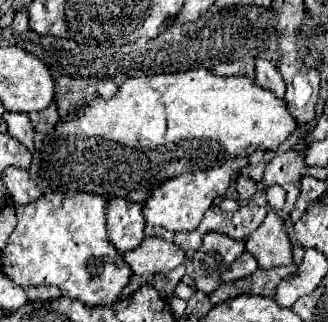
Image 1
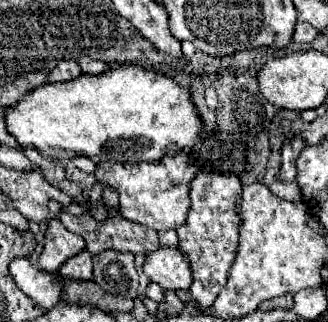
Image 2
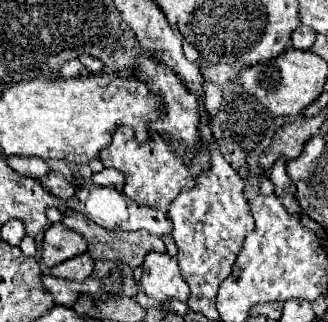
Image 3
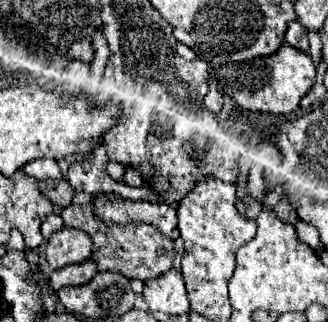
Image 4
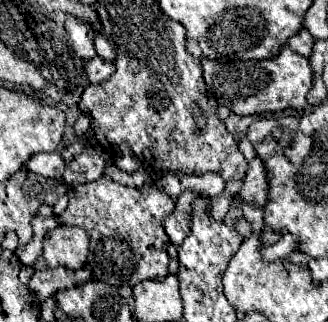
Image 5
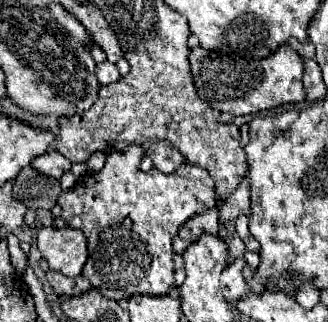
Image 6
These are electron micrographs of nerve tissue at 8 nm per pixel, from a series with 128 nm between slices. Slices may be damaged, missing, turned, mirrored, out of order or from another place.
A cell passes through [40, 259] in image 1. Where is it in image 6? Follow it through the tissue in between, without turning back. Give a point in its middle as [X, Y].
[280, 313]

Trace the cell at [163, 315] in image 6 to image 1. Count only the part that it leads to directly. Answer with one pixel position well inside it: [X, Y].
[153, 255]

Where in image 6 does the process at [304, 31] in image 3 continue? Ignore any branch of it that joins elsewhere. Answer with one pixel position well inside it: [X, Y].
[306, 49]

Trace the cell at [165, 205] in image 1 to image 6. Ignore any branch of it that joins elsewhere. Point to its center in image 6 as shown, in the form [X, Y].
[156, 102]

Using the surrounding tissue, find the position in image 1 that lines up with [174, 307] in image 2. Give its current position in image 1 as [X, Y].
[153, 307]

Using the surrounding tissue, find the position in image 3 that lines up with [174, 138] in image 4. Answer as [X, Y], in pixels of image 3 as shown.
[169, 136]

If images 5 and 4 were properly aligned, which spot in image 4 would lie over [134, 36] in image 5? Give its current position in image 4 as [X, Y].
[129, 34]

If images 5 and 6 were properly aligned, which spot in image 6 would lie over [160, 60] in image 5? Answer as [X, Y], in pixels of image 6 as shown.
[160, 60]

